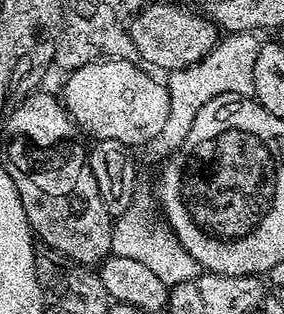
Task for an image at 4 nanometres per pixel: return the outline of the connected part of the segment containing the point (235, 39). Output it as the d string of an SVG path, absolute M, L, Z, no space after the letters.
M229 33L217 41L206 58L190 67L180 68L176 72L169 73L166 83L170 94L170 116L166 118L166 124L162 126L161 134L158 134L152 141L150 151L154 155L160 156L159 158L169 157L176 152L182 142L186 140L198 110L206 102L225 96L253 97L254 65L260 45L259 37L255 33Z

